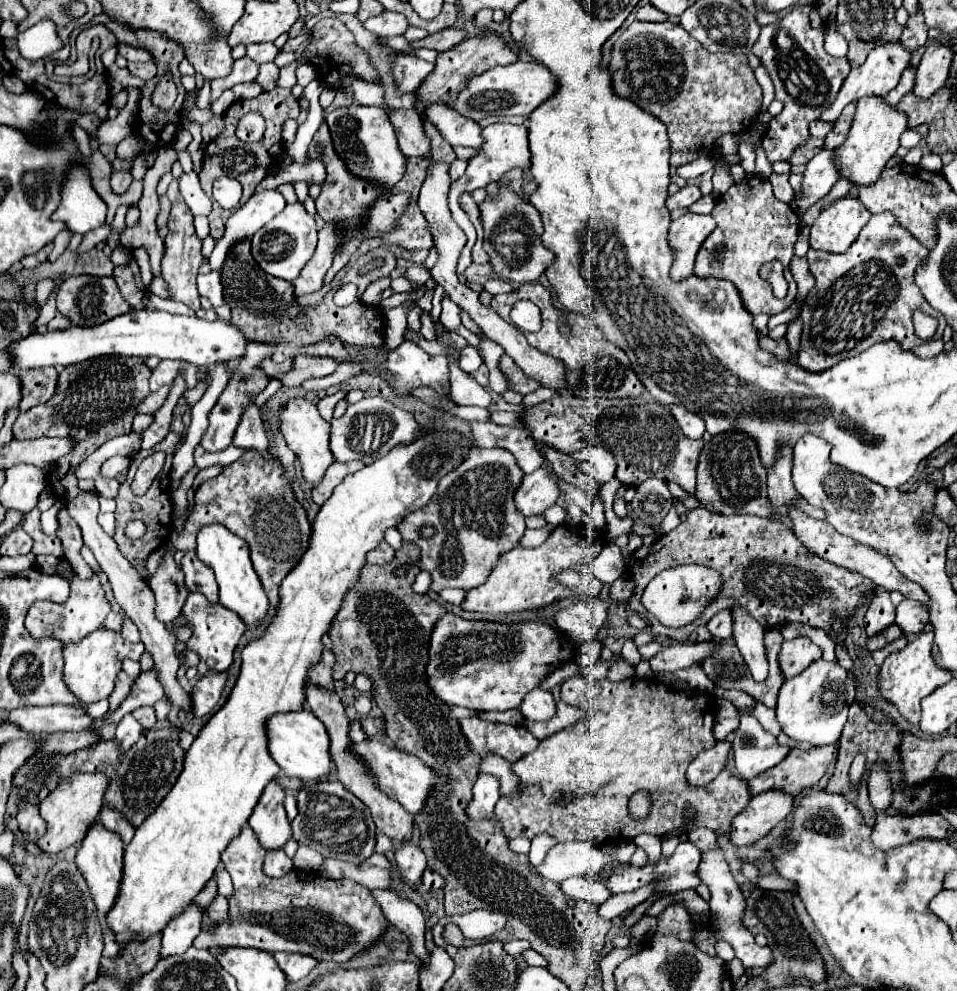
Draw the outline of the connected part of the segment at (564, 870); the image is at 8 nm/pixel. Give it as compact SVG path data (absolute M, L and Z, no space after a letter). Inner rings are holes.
M624 840L616 850L606 849L605 852L591 843L580 841L558 843L548 851L548 857L538 867L538 873L556 883L572 875L584 876L588 873L593 879L600 881L602 878L598 872L605 865L613 862L628 863L635 850L636 845L632 840L629 842Z

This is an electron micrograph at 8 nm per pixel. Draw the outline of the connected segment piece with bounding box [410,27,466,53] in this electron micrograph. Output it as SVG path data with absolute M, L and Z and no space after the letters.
M448 27L448 29L440 31L440 33L432 33L432 35L428 35L428 37L420 39L420 41L410 43L410 47L412 47L412 49L428 47L428 49L436 49L436 51L440 53L440 51L448 51L450 47L458 45L460 41L464 41L464 37L466 37L464 29L458 29L458 27Z

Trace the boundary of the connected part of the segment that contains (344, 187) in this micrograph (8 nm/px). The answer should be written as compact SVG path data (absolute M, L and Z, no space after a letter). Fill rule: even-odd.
M322 123L320 127L318 127L318 131L316 131L316 135L314 135L314 139L312 139L312 147L310 147L310 159L316 159L318 155L322 153L322 159L324 159L324 163L326 163L326 169L328 169L328 177L326 177L326 181L324 181L324 185L322 185L322 193L320 193L320 197L316 199L316 209L318 209L318 215L322 217L322 219L326 219L326 221L338 221L342 227L344 227L344 245L340 247L340 251L338 251L338 255L334 257L334 263L332 263L332 267L330 267L330 271L326 273L326 279L324 279L324 283L330 283L332 279L334 279L334 275L348 263L348 259L350 259L350 255L356 251L356 247L360 245L360 215L364 213L364 211L368 211L368 207L372 205L372 201L376 201L378 197L382 197L384 195L384 191L382 189L376 189L378 185L372 185L372 183L368 183L368 181L362 181L362 179L358 179L358 177L352 177L352 173L346 169L346 165L344 165L344 161L336 155L336 151L334 151L334 147L332 147L332 139L330 139L330 133L328 133L328 125L326 123Z

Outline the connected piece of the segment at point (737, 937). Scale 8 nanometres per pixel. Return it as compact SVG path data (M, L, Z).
M714 847L714 849L708 849L708 851L702 851L702 859L700 859L700 865L698 865L698 877L700 881L710 889L710 915L712 915L712 927L714 927L714 935L716 939L722 939L726 943L732 945L732 949L736 951L736 957L742 961L742 965L746 969L766 969L768 965L772 965L774 957L772 957L772 951L770 947L760 947L756 945L754 941L754 935L740 923L740 917L742 917L742 911L746 907L744 903L744 897L740 893L740 887L736 883L736 879L732 877L730 869L728 869L728 863L724 859L724 853L720 847Z

